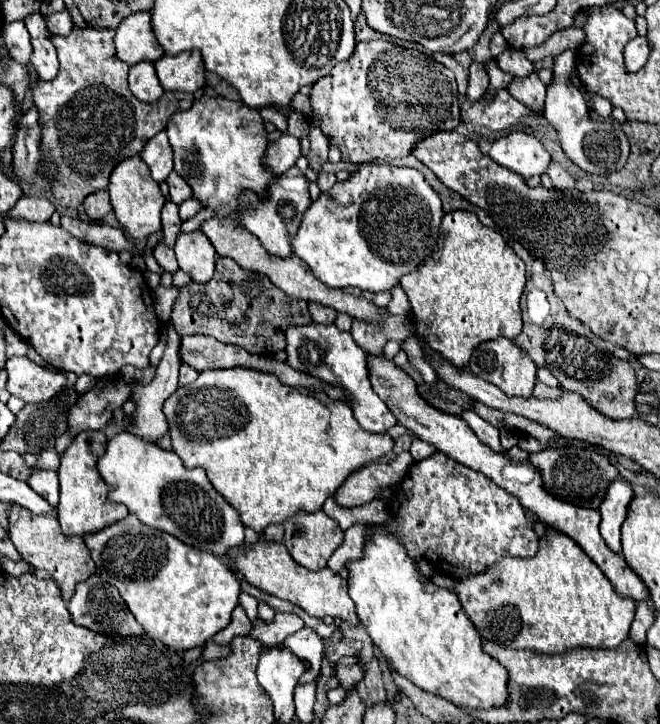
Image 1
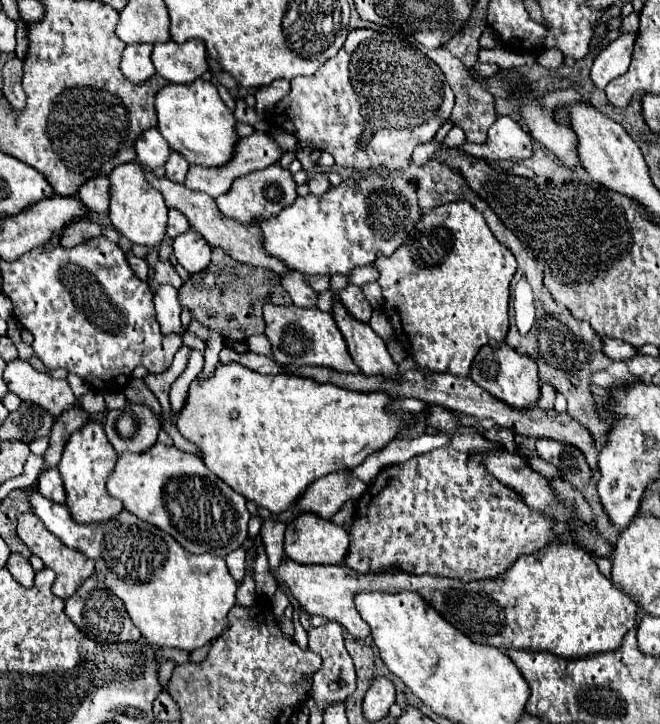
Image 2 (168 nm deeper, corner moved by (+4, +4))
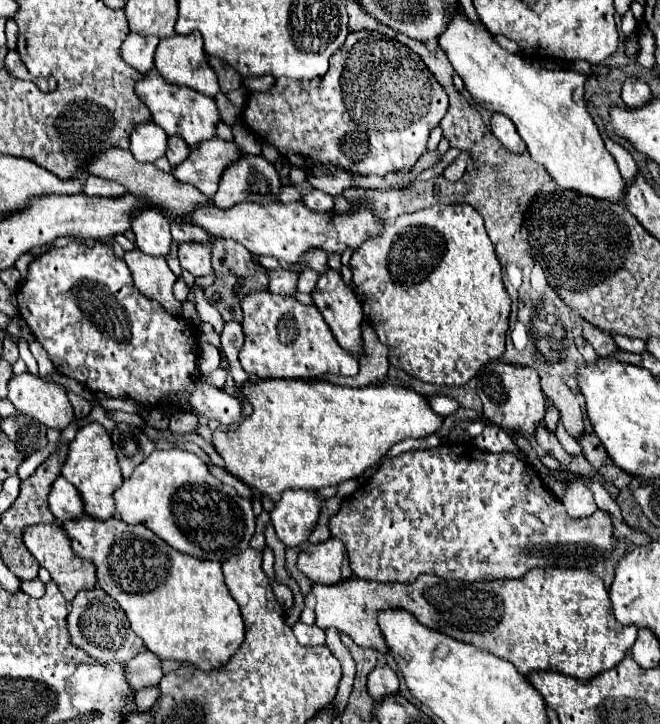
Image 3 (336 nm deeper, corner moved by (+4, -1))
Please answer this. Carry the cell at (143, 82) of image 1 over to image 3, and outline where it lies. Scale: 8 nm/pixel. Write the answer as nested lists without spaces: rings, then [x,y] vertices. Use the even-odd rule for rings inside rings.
[[[130,33],[122,43],[122,59],[140,73],[154,69],[154,49],[160,39]]]

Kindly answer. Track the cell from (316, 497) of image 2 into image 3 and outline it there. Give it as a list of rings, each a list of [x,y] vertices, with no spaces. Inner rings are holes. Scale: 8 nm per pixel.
[[[284,491],[282,499],[272,509],[272,525],[278,539],[286,547],[298,547],[308,541],[316,529],[322,505],[326,499],[318,497],[316,491]]]

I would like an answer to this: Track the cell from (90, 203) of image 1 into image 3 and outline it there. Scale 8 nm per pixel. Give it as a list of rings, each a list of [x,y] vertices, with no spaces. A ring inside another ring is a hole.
[[[88,175],[86,183],[84,183],[84,195],[92,195],[92,197],[120,197],[126,193],[126,189],[114,181],[106,181],[106,179],[100,179],[96,175]]]

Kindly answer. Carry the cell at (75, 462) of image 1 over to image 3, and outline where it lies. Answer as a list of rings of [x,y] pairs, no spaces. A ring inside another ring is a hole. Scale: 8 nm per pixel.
[[[88,423],[76,433],[76,437],[68,449],[68,459],[62,467],[62,477],[78,489],[78,493],[84,501],[86,515],[90,515],[94,519],[110,519],[116,513],[112,493],[120,487],[122,473],[118,467],[116,451],[112,447],[112,439],[102,425]]]

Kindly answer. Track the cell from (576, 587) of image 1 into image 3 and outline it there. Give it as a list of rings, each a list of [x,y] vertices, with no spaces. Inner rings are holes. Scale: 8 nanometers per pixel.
[[[532,569],[522,579],[508,581],[480,581],[480,583],[464,583],[440,579],[436,575],[420,575],[414,583],[376,583],[364,579],[346,579],[334,585],[312,583],[310,591],[316,595],[316,625],[322,629],[336,627],[338,631],[350,635],[354,643],[362,647],[372,647],[380,653],[386,653],[384,637],[376,623],[376,613],[388,607],[402,607],[420,619],[422,625],[428,625],[448,637],[470,643],[478,649],[486,649],[506,661],[510,661],[522,675],[532,671],[560,671],[578,679],[588,679],[594,673],[608,671],[616,667],[622,657],[628,653],[632,643],[636,641],[638,627],[622,625],[612,615],[612,603],[608,599],[608,591],[604,581],[588,571],[588,569]]]

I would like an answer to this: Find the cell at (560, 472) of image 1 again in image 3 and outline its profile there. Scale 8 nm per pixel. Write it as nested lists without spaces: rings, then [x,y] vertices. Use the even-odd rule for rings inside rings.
[[[542,423],[536,427],[534,437],[536,437],[536,443],[538,443],[548,455],[552,455],[562,467],[568,467],[568,465],[572,463],[572,455],[562,449],[562,445],[560,445],[560,441],[554,437],[554,433],[550,433]]]

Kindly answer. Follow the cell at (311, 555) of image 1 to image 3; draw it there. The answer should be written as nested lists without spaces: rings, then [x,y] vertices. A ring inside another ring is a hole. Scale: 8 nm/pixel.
[[[338,539],[306,545],[298,553],[298,569],[314,583],[340,583],[352,577],[346,547]]]

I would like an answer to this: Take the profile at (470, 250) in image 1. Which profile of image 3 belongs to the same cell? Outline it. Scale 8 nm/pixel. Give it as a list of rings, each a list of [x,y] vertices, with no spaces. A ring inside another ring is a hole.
[[[434,205],[416,213],[400,215],[394,223],[386,223],[384,231],[376,239],[368,239],[366,243],[360,245],[360,249],[352,255],[350,267],[354,273],[354,285],[356,285],[356,297],[364,309],[364,317],[374,325],[378,339],[388,347],[388,357],[390,365],[404,369],[408,375],[414,375],[426,383],[434,385],[464,385],[470,381],[476,371],[492,361],[500,359],[504,353],[504,341],[506,341],[506,331],[508,331],[508,315],[510,315],[510,297],[504,289],[502,283],[502,265],[498,261],[496,249],[484,229],[484,219],[480,213],[470,207],[470,205]]]

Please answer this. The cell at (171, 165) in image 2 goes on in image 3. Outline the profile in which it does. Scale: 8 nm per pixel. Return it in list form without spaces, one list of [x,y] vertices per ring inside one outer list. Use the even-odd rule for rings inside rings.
[[[170,137],[170,139],[168,139],[166,157],[168,157],[168,161],[170,161],[172,169],[174,169],[174,167],[178,167],[178,165],[188,157],[188,153],[190,153],[190,149],[186,147],[186,143],[184,143],[182,139],[178,139],[178,137]]]

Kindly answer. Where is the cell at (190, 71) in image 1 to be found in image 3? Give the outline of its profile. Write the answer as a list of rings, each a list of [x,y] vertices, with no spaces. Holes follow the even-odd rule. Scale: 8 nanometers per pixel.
[[[190,33],[186,37],[174,35],[170,39],[162,39],[158,43],[158,47],[156,47],[154,67],[164,77],[166,83],[184,85],[184,87],[196,89],[196,91],[200,91],[204,95],[210,95],[210,97],[214,97],[220,91],[216,73],[208,65],[208,59],[206,59],[206,53],[204,53],[204,41],[202,41],[202,35],[200,33]]]

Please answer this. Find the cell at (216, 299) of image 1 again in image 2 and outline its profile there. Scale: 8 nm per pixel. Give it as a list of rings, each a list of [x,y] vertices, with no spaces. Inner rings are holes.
[[[212,248],[212,262],[202,272],[194,274],[178,290],[180,304],[190,308],[192,318],[202,322],[206,328],[216,330],[224,338],[246,342],[252,334],[264,334],[262,302],[272,304],[292,304],[284,288],[280,286],[280,276],[266,268],[256,268],[230,258],[222,248]]]

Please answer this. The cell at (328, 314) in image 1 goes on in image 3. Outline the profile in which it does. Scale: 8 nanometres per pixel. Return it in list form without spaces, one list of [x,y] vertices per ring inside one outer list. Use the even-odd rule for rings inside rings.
[[[280,267],[280,269],[274,269],[274,271],[268,271],[268,275],[270,275],[270,291],[272,293],[294,297],[294,293],[296,293],[296,279],[298,279],[296,271]]]

